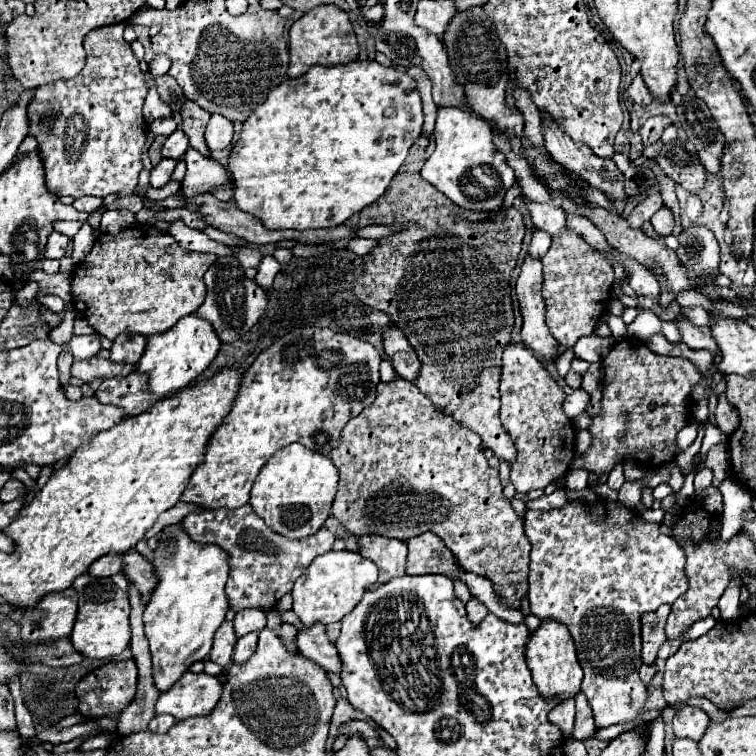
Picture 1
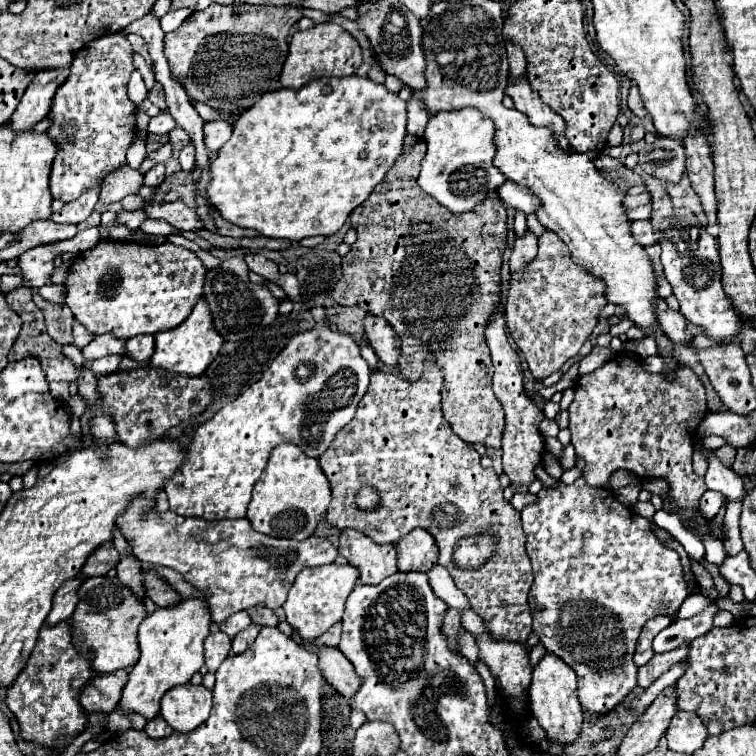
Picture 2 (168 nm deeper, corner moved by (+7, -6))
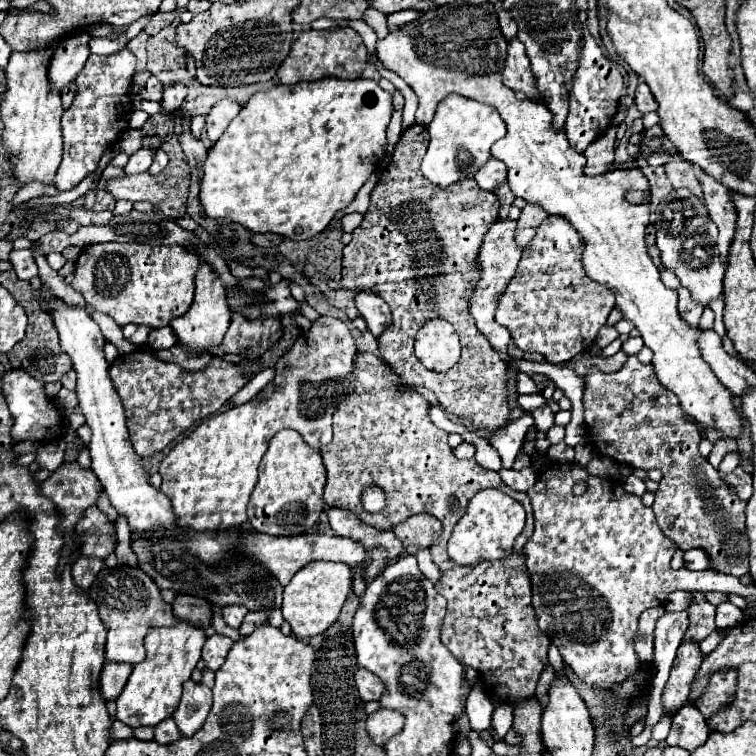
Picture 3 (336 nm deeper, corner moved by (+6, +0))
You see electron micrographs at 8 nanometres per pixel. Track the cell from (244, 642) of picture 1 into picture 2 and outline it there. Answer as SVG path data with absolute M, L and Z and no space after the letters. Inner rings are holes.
M250 625L248 629L240 631L240 633L232 639L232 651L234 651L234 653L244 653L244 651L252 645L252 641L256 639L258 631L260 631L258 625Z

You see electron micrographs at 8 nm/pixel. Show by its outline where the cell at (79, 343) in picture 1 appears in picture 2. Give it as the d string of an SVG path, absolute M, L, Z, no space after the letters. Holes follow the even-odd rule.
M96 337L94 341L90 341L82 349L82 355L84 355L86 361L94 361L94 359L100 359L100 357L112 355L112 353L118 353L118 355L124 353L124 339L116 339L116 337Z

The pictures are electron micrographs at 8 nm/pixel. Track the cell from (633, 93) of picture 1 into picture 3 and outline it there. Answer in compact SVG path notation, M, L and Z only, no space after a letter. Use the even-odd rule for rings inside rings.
M639 83L637 87L637 93L635 93L635 105L641 113L647 113L647 111L657 111L657 101L653 97L653 93L649 91L649 85L647 83Z

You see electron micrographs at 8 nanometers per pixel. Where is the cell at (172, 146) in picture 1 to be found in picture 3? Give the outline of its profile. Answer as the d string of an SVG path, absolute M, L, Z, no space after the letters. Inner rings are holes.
M139 149L139 151L135 151L135 153L131 155L131 159L129 159L129 163L123 167L123 171L125 171L127 175L137 175L137 173L141 173L141 171L147 171L147 169L151 167L153 155L155 155L153 149Z

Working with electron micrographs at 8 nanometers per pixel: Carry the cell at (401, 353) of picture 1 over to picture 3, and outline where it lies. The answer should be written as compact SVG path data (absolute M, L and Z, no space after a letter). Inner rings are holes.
M357 291L355 293L355 305L359 309L359 315L367 321L369 331L375 337L379 337L391 319L391 311L389 311L387 303L371 291Z

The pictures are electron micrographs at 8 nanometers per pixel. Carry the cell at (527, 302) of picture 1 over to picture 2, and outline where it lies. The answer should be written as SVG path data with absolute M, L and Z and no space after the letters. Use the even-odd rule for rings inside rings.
M528 233L526 237L520 237L514 243L514 251L510 255L510 271L516 273L516 271L524 269L528 265L528 261L532 261L534 257L536 257L536 237L532 233Z

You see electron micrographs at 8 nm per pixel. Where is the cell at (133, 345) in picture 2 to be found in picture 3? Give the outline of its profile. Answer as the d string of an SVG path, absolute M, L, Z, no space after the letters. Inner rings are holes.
M171 327L153 329L151 335L149 335L149 345L153 349L171 349L173 345L177 345L177 337L175 337Z

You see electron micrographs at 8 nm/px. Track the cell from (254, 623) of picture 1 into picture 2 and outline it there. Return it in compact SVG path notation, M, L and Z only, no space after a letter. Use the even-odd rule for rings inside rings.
M238 611L238 613L230 615L226 621L220 623L220 631L224 631L232 639L232 637L236 637L240 631L244 631L250 625L252 625L250 615L246 611Z

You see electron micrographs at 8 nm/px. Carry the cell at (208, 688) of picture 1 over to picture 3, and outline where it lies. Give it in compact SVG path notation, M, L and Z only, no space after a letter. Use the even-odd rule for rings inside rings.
M191 679L183 683L183 697L173 713L173 719L183 737L191 737L197 733L211 709L211 689L203 683L193 683Z

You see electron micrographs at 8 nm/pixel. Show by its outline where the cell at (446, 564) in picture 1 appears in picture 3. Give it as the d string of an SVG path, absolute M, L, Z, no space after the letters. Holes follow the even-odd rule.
M421 513L395 525L393 531L401 539L405 551L409 555L415 555L421 547L427 549L433 545L433 539L437 539L437 535L441 533L441 523L433 519L433 515Z

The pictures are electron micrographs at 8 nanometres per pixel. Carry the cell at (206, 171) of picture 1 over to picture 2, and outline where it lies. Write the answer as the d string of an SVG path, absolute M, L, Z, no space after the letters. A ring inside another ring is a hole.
M190 143L180 151L180 167L184 171L192 171L192 167L194 167L194 149Z

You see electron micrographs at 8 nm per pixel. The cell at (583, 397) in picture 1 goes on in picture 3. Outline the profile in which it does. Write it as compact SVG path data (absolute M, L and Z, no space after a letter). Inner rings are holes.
M521 371L515 375L515 385L517 385L517 393L539 393L539 391L535 389L533 379L531 379L529 375L521 373Z

